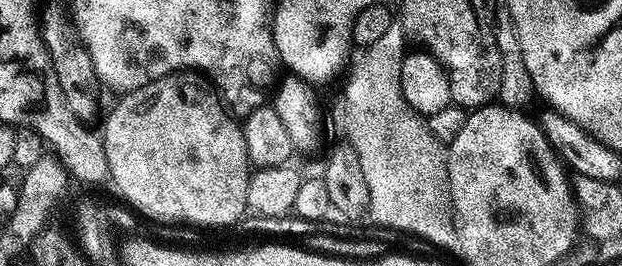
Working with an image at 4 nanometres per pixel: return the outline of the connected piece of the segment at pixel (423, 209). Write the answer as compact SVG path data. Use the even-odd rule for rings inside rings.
M398 24L391 25L377 43L364 50L363 58L355 65L355 71L345 89L347 103L346 140L357 151L361 159L361 171L365 171L365 183L369 183L369 217L387 229L396 229L399 233L412 233L415 237L424 237L435 245L455 245L455 225L451 221L451 210L447 195L447 158L444 146L427 129L424 118L405 103L401 95L399 72L405 56L405 33Z

